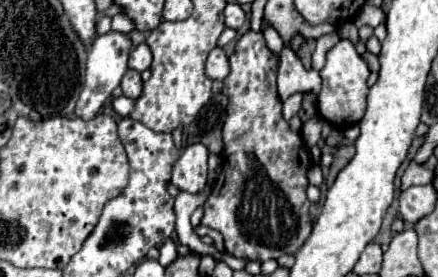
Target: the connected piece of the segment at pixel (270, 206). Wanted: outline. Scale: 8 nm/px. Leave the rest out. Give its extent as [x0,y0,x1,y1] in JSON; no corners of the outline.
[202,31,312,261]

